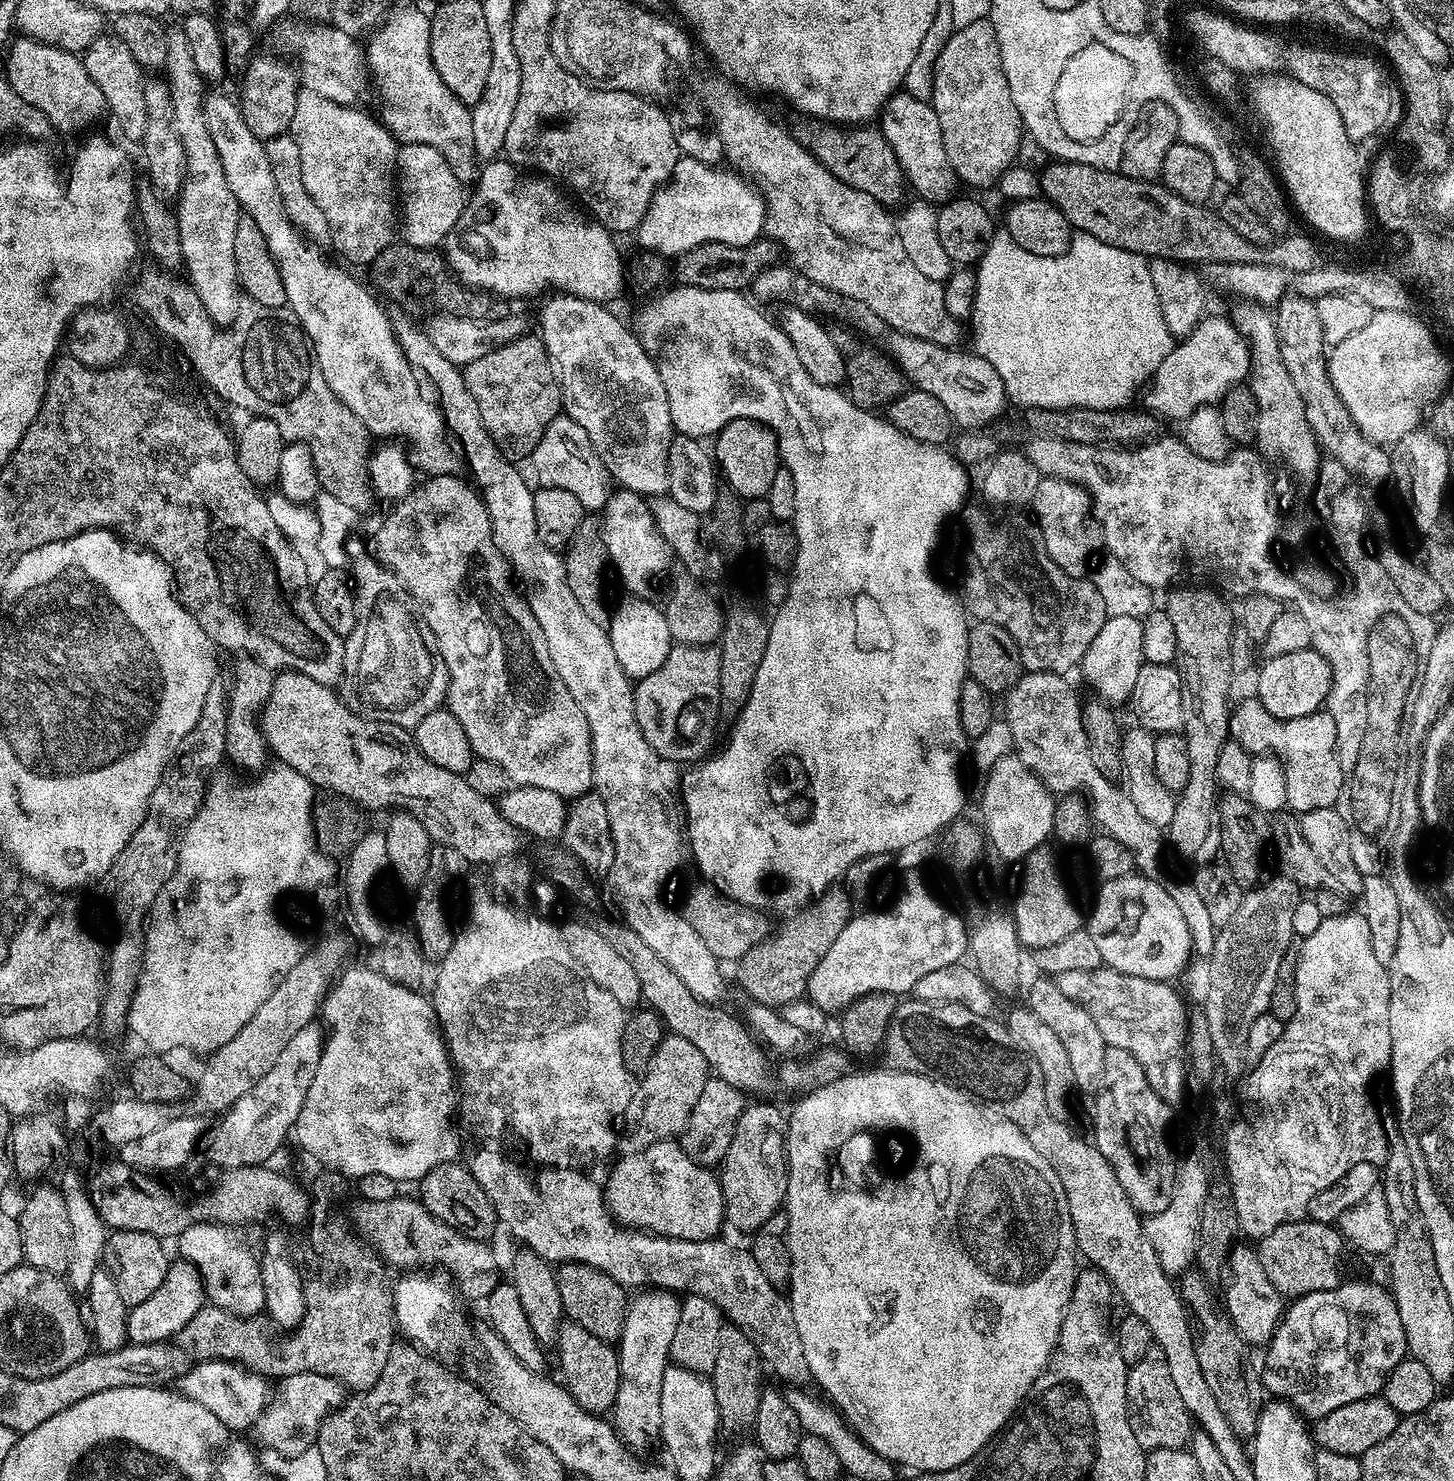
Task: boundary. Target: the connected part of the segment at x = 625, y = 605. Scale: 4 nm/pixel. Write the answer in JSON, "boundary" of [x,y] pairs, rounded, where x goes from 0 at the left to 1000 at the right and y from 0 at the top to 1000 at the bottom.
{"boundary":[[[434,401],[430,405],[423,406],[418,419],[418,430],[422,436],[422,444],[425,444],[425,450],[437,460],[444,458],[444,455],[450,455],[455,447],[458,447],[458,442],[461,442],[464,434],[461,428],[461,423],[458,423],[457,411],[448,405],[442,405]]]}

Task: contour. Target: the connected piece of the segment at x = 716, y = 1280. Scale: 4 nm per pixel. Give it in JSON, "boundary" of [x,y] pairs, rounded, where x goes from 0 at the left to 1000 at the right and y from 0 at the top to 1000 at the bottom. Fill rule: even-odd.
{"boundary":[[[337,775],[326,779],[323,785],[322,784],[322,789],[340,814],[342,824],[346,828],[347,827],[362,843],[376,853],[409,855],[432,871],[450,868],[454,871],[489,878],[503,893],[510,897],[514,904],[519,906],[528,926],[529,924],[535,931],[545,935],[542,936],[553,936],[553,934],[558,932],[557,925],[554,922],[554,917],[552,914],[552,903],[549,903],[549,895],[546,895],[546,885],[543,876],[536,875],[534,873],[536,872],[534,868],[527,866],[527,860],[521,858],[521,852],[519,852],[514,842],[508,843],[508,841],[498,837],[499,836],[470,837],[460,835],[449,835],[445,831],[424,826],[415,811],[415,801],[398,789],[374,789],[368,797],[366,797],[355,784]]]}

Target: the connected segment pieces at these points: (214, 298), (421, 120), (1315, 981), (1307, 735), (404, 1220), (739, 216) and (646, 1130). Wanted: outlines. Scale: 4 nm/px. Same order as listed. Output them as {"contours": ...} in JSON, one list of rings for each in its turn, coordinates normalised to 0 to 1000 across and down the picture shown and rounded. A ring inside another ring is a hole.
{"contours":[[[[125,16],[116,16],[114,19],[114,42],[112,49],[117,61],[117,69],[120,69],[120,85],[122,85],[122,93],[125,93],[125,101],[128,101],[128,117],[127,124],[124,127],[122,137],[120,140],[121,149],[125,163],[125,179],[128,188],[136,199],[146,219],[156,220],[160,219],[166,204],[165,188],[161,180],[161,158],[164,156],[164,150],[166,145],[165,137],[158,131],[158,125],[155,123],[155,115],[153,115],[153,107],[150,107],[150,101],[147,99],[147,93],[144,92],[144,87],[142,84],[140,76],[140,66],[142,64],[142,55],[136,47],[134,47],[133,34],[131,34],[130,26]]],[[[276,4],[265,13],[255,22],[253,31],[252,30],[252,44],[255,53],[259,53],[259,62],[264,71],[260,75],[261,80],[265,86],[272,93],[276,98],[290,97],[297,99],[304,104],[307,109],[312,113],[312,117],[319,126],[324,125],[329,119],[329,109],[326,101],[326,85],[325,74],[319,70],[304,55],[301,47],[298,47],[298,42],[296,39],[296,20],[297,14],[295,9],[288,8],[286,5]]],[[[928,614],[923,619],[911,619],[903,630],[896,633],[897,638],[894,640],[894,646],[891,646],[891,658],[890,664],[891,665],[891,684],[890,687],[885,689],[883,692],[883,697],[880,699],[880,703],[884,704],[887,706],[889,710],[915,710],[917,713],[919,717],[917,721],[922,721],[923,728],[920,728],[923,731],[923,740],[937,740],[938,735],[939,737],[945,737],[945,728],[949,723],[954,722],[957,717],[957,704],[956,704],[956,663],[955,662],[956,656],[950,650],[948,650],[948,647],[945,647],[945,639],[942,636],[942,625],[939,624],[939,620],[937,617],[933,614]]],[[[859,471],[847,479],[845,494],[847,499],[859,508],[874,509],[880,514],[884,525],[885,545],[889,549],[918,544],[920,533],[923,533],[923,517],[919,508],[919,488],[913,479],[889,486],[878,486],[867,473]]],[[[274,806],[265,812],[248,810],[248,814],[241,820],[244,831],[257,843],[265,854],[270,853],[275,858],[286,858],[288,853],[301,853],[315,870],[317,876],[323,875],[327,879],[340,871],[343,862],[338,858],[341,856],[341,848],[335,843],[333,837],[324,837],[318,835],[314,829],[304,825],[288,810],[283,810]]],[[[468,105],[468,107],[465,109],[465,111],[462,115],[462,120],[450,131],[450,134],[442,147],[442,150],[437,155],[436,161],[443,167],[442,169],[444,171],[450,172],[457,174],[468,174],[472,172],[472,169],[477,168],[477,167],[483,166],[483,164],[499,164],[499,166],[513,167],[516,166],[520,162],[523,161],[524,157],[525,157],[525,149],[528,147],[528,143],[525,141],[525,134],[523,133],[523,130],[520,129],[519,126],[512,120],[510,119],[508,116],[501,112],[488,112],[478,109],[477,107]]],[[[457,699],[448,711],[446,719],[437,733],[433,747],[428,752],[428,774],[430,772],[432,778],[441,778],[450,771],[467,768],[477,749],[477,744],[480,744],[483,739],[483,733],[486,733],[488,728],[486,714],[477,704],[472,704],[468,700]]]]}

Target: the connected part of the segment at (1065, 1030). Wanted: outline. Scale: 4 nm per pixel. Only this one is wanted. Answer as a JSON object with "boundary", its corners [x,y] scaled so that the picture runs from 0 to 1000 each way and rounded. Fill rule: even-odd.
{"boundary":[[[715,661],[718,662],[713,662],[708,666],[706,680],[714,685],[714,687],[717,687],[719,693],[723,693],[728,698],[728,701],[730,701],[733,706],[733,712],[736,714],[736,720],[739,722],[741,735],[743,738],[746,737],[753,739],[757,737],[757,731],[759,727],[762,706],[760,705],[758,698],[755,696],[755,693],[752,693],[752,687],[747,685],[743,678],[736,677],[736,674],[733,674],[733,671],[728,668],[726,661]]]}

